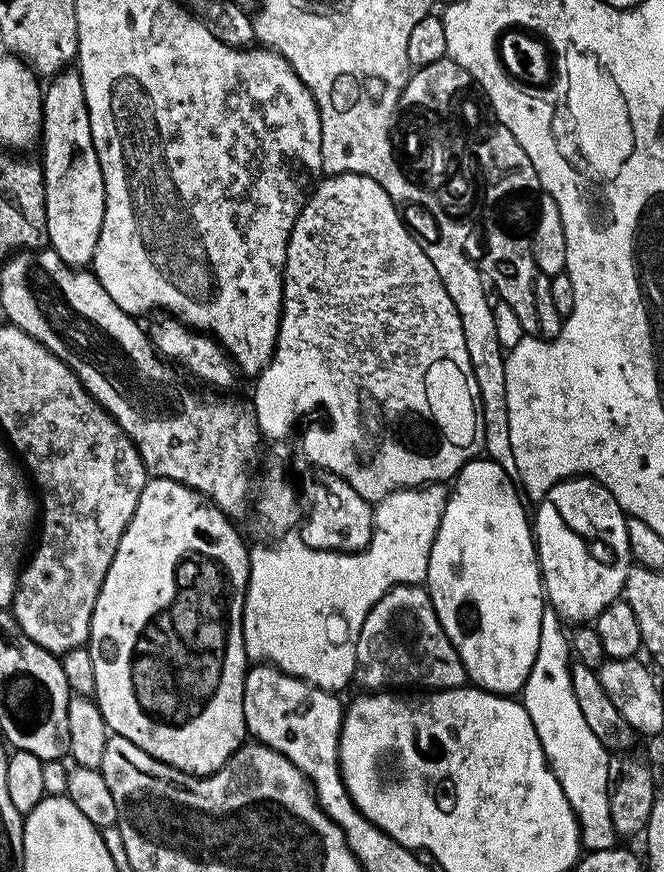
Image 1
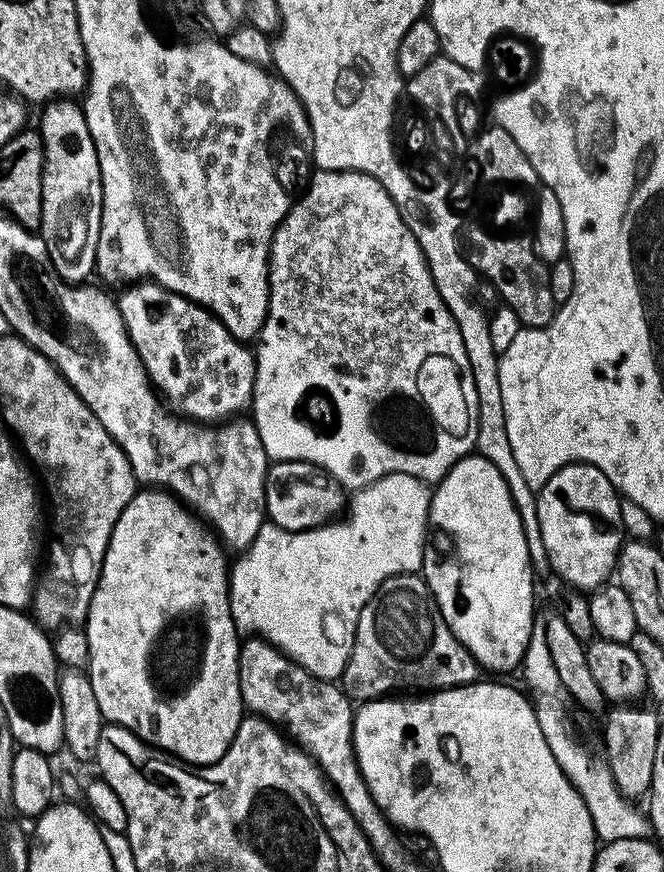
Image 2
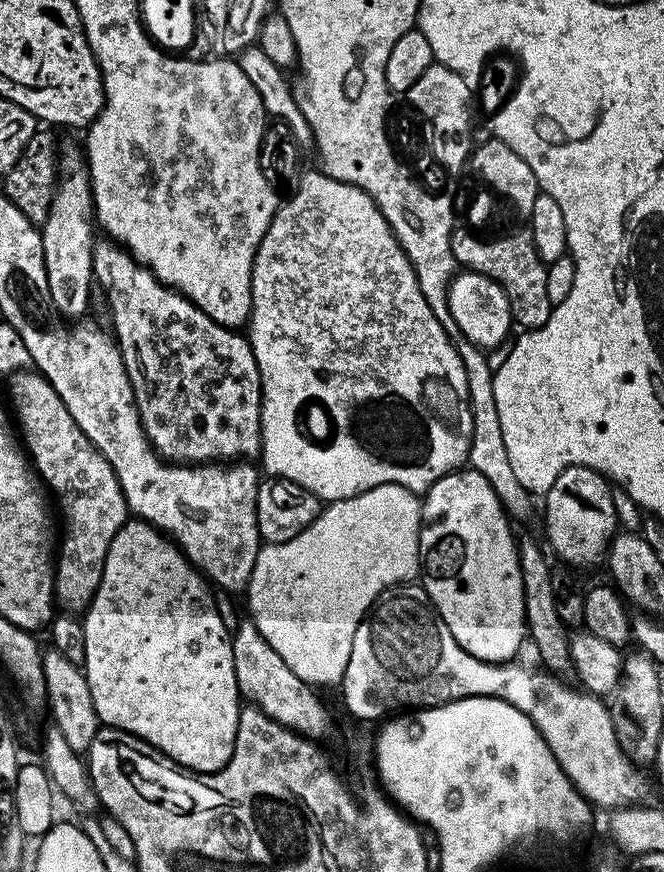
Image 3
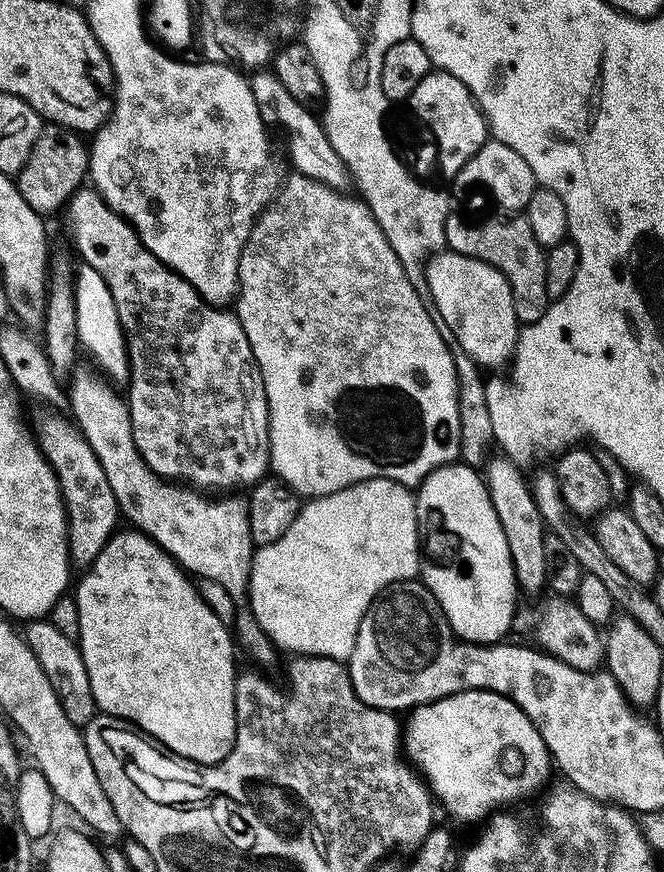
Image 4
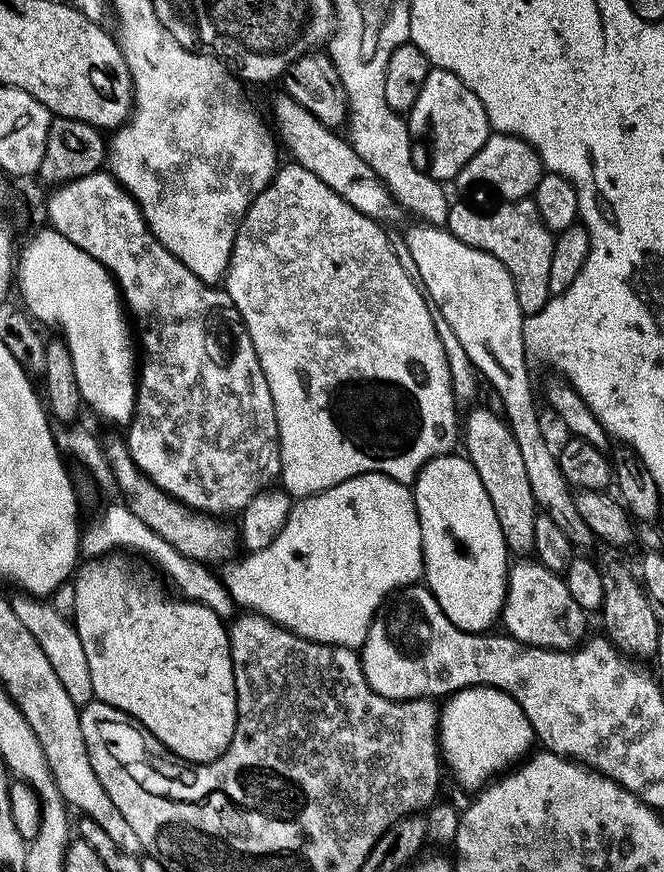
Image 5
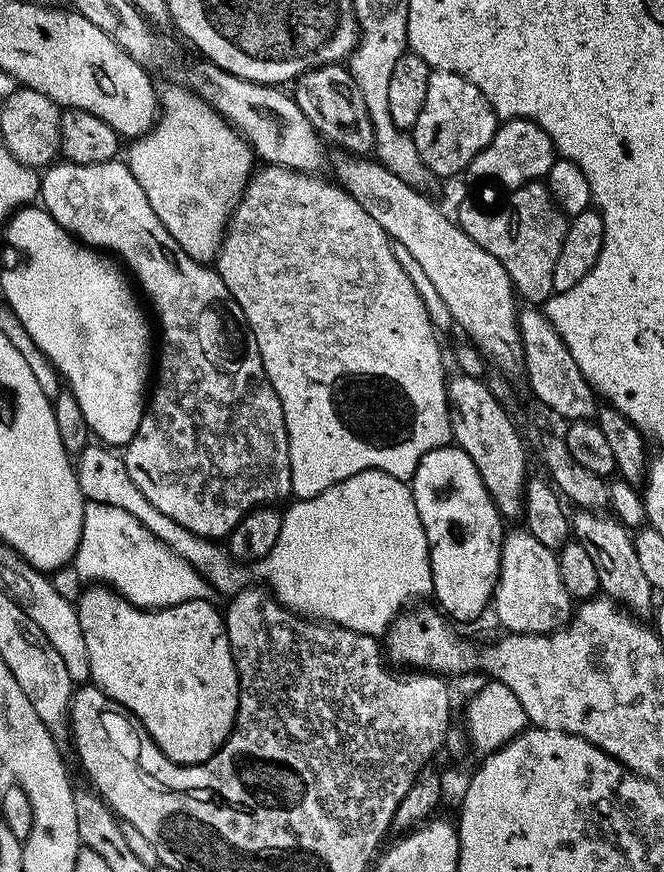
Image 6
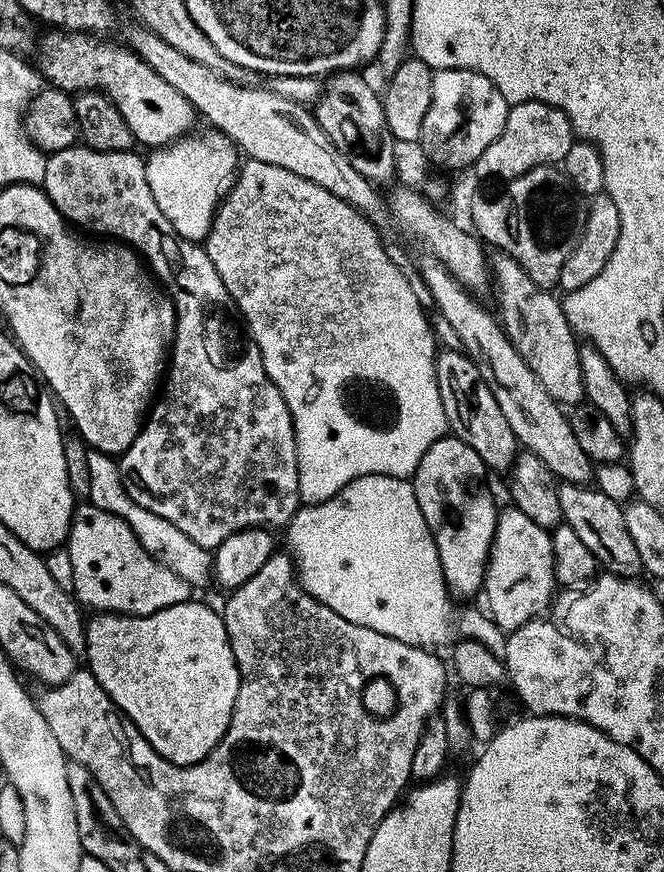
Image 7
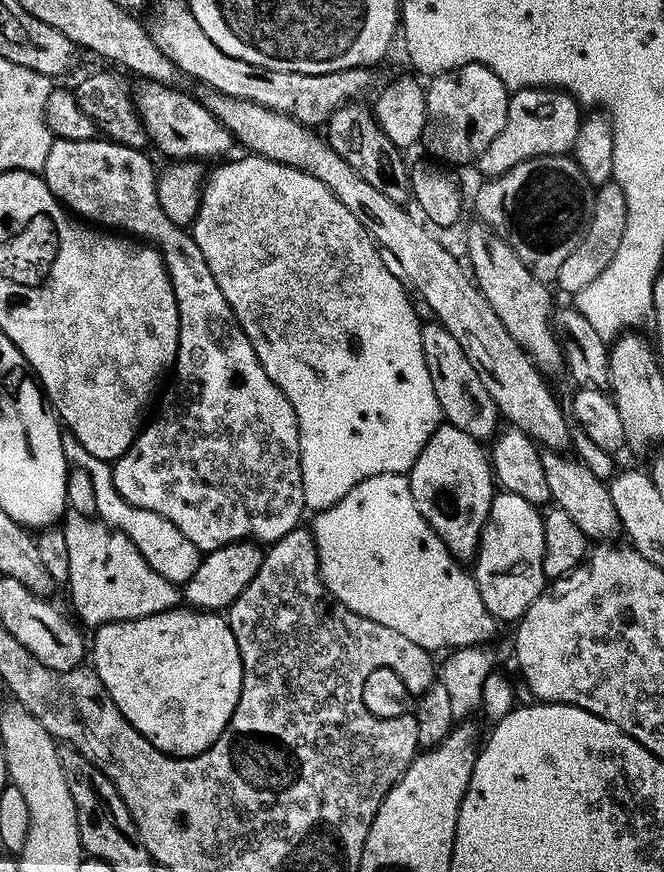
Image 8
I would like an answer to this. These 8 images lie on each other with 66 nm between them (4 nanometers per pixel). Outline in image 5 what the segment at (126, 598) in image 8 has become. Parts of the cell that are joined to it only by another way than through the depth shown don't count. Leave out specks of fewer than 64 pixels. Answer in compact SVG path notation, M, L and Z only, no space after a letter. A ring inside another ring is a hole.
M122 502L106 507L100 514L98 520L85 525L81 533L81 555L86 558L99 558L115 552L127 552L132 550L146 556L154 562L162 571L164 576L177 588L179 595L186 600L193 600L195 604L206 606L218 614L218 618L225 622L231 621L234 616L234 601L228 588L224 585L223 579L216 576L209 565L203 564L200 560L191 560L174 550L170 542L166 542L160 535L155 534L142 518L138 518L128 506Z

